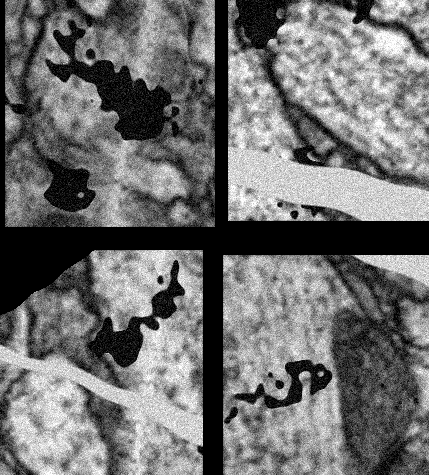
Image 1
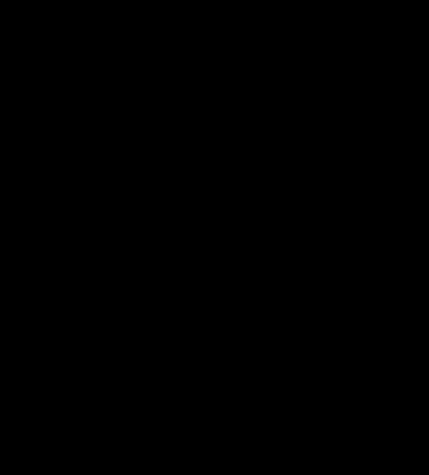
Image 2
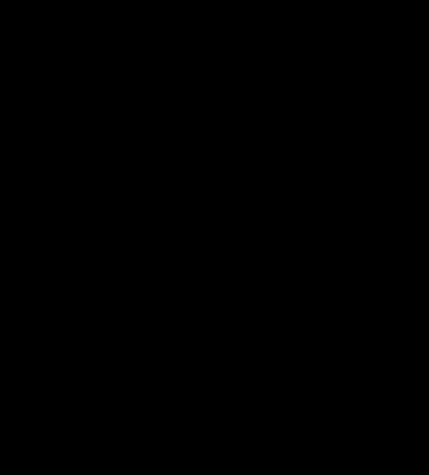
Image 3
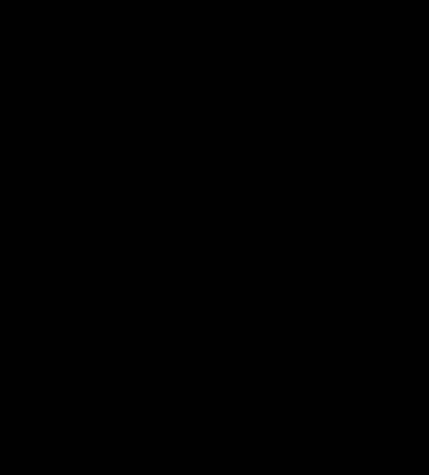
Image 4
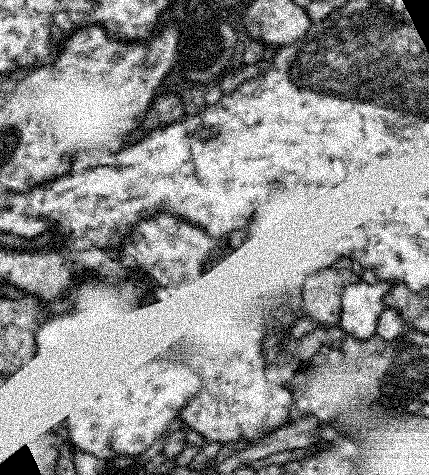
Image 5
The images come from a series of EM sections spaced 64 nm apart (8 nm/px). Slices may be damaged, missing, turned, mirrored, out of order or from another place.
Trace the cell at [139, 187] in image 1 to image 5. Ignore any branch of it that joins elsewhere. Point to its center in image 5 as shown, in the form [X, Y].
[360, 304]

